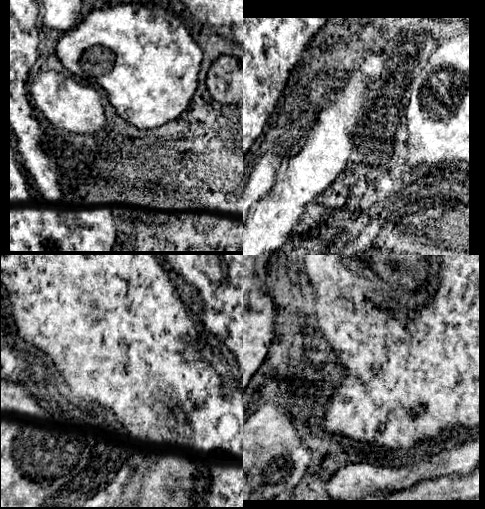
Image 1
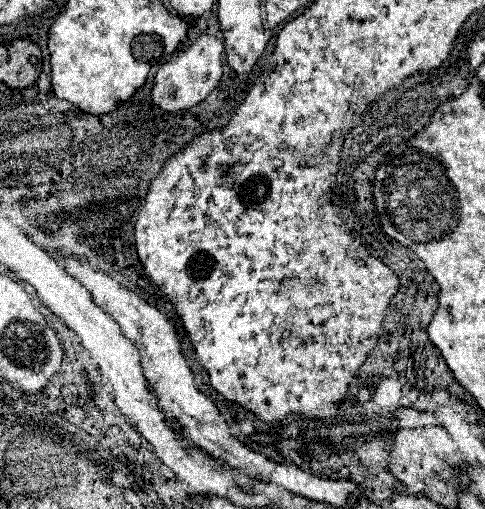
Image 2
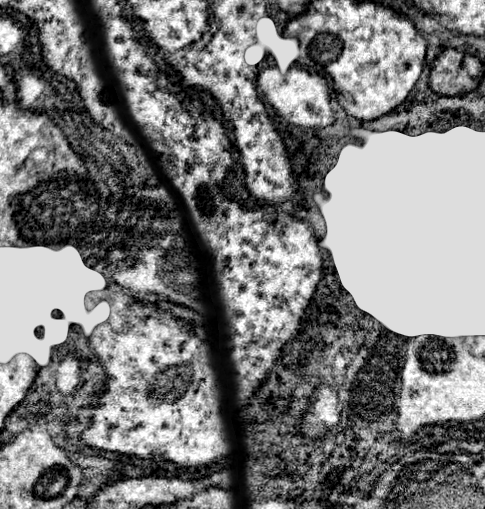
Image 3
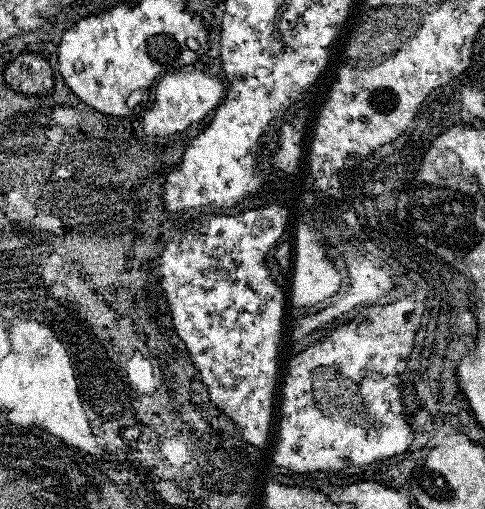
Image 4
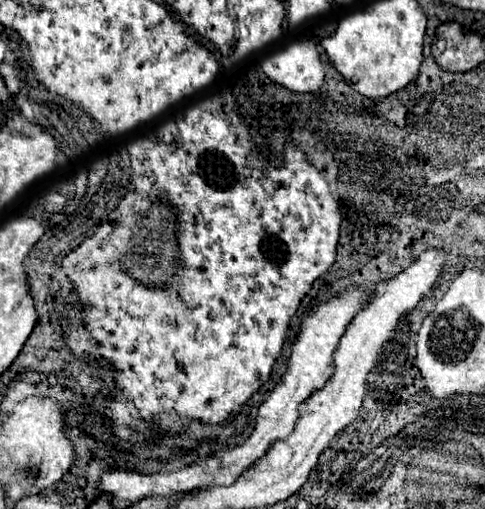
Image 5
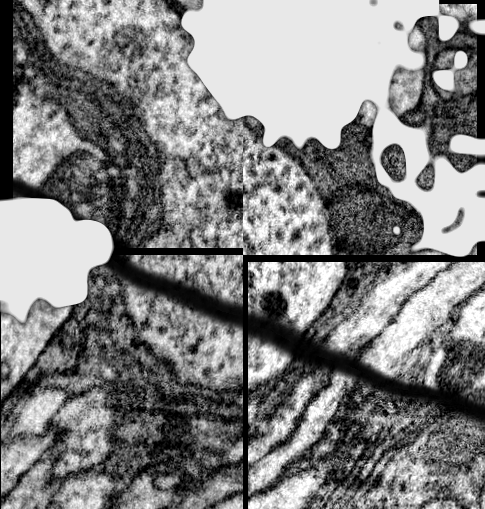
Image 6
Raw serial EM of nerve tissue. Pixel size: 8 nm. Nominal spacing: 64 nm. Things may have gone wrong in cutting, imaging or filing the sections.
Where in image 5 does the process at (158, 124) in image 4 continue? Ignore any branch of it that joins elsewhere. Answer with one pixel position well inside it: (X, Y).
(297, 66)

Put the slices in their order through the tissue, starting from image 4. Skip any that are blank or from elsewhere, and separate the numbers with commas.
4, 3, 1, 5, 2, 6

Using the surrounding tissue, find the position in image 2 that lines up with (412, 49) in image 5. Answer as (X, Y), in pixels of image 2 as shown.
(62, 67)

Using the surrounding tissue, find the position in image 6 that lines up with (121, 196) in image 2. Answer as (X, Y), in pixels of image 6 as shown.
(347, 216)

